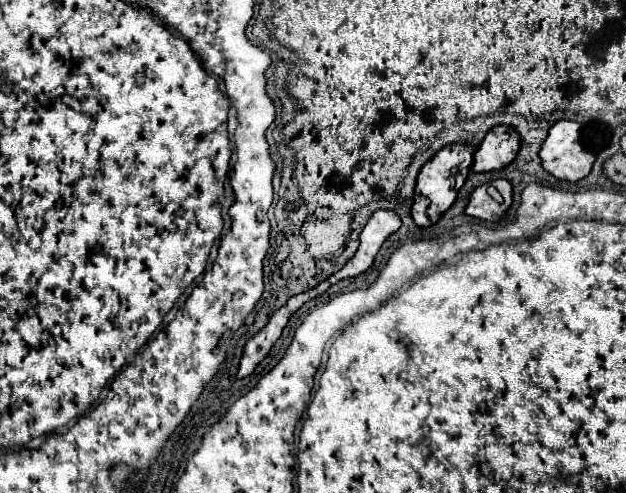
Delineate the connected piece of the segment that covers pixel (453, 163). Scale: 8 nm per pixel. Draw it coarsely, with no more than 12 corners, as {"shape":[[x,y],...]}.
{"shape":[[449,144],[419,172],[413,220],[431,226],[451,208],[475,146]]}

